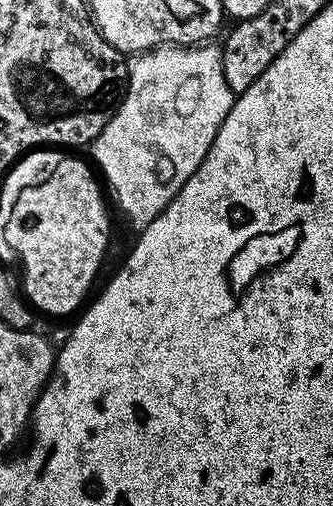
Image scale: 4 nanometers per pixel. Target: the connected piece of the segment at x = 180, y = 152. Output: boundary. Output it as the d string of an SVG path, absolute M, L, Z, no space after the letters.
M208 41L205 42L203 45L165 45L163 47L154 47L151 51L141 51L139 53L133 54L131 58L127 60L128 64L128 78L126 80L126 86L123 88L122 91L122 98L119 103L116 104L116 109L114 110L110 121L107 123L106 127L102 129L102 133L98 135L95 141L90 145L90 152L92 151L92 155L95 161L98 163L99 167L102 169L104 173L103 182L106 184L108 182L107 190L110 192L112 190L112 195L116 198L116 203L120 206L120 211L122 214L125 215L126 218L129 219L130 222L136 226L136 229L143 229L146 225L150 225L150 221L154 221L154 217L158 217L158 213L162 213L162 209L166 209L166 205L170 205L170 201L174 201L174 197L178 193L178 189L182 189L182 185L186 185L186 181L190 179L193 175L194 170L198 169L198 165L202 163L205 159L206 153L209 151L210 145L213 144L214 137L217 136L218 129L221 128L222 121L226 119L226 114L230 113L230 109L232 108L232 101L233 101L233 94L232 90L230 89L230 85L226 85L226 77L222 73L222 53L220 52L220 47L215 44L215 42Z

